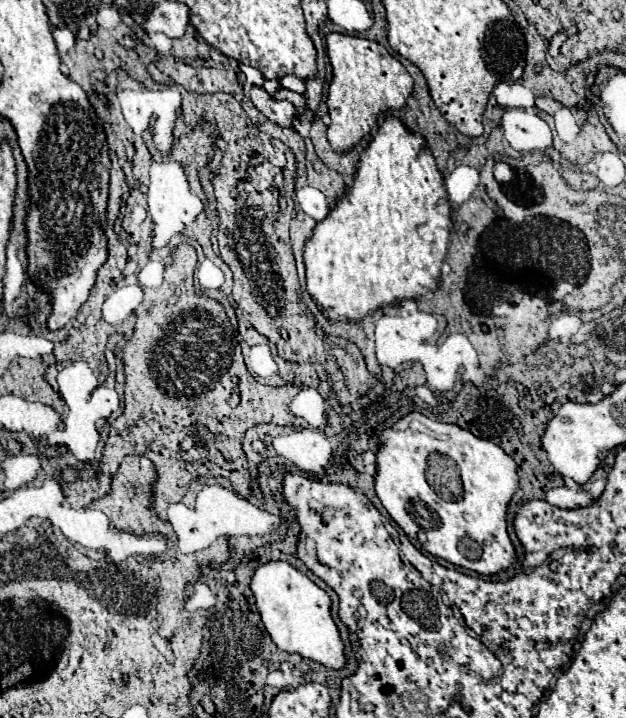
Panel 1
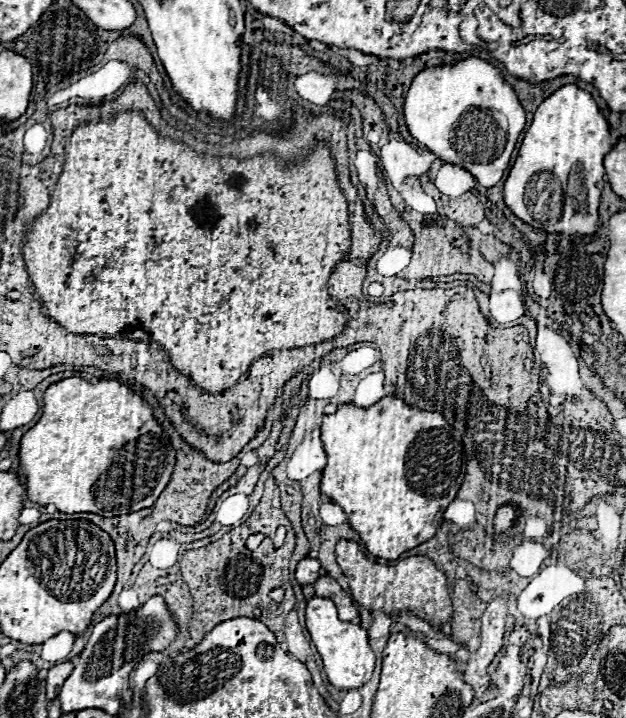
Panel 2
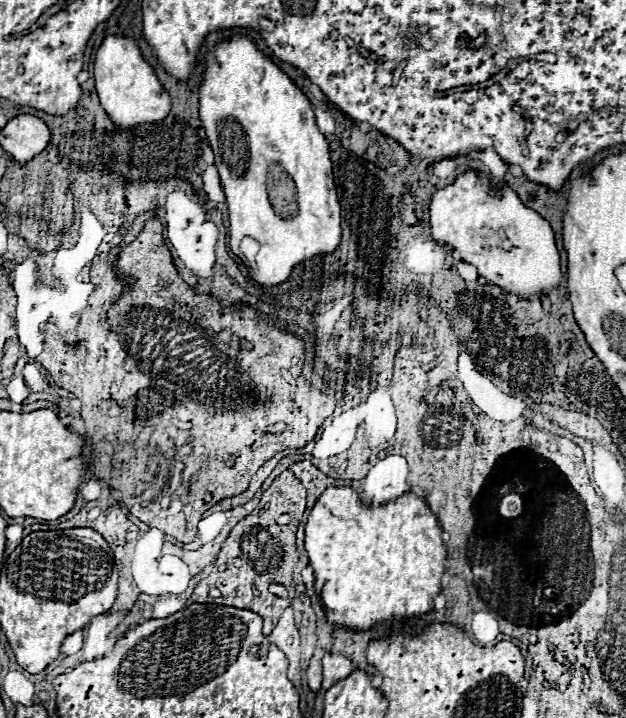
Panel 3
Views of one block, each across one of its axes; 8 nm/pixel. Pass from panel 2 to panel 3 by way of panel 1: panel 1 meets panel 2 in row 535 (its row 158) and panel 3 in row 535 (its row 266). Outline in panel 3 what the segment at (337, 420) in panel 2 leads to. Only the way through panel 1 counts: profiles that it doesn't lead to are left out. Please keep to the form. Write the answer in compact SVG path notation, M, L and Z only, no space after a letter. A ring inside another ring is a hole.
M326 488L322 492L322 496L318 498L318 502L314 504L310 516L308 516L308 524L306 524L306 552L310 558L310 564L314 568L314 576L316 576L316 594L322 600L322 608L326 612L326 620L336 626L336 628L352 628L354 632L364 632L364 630L372 630L376 626L390 626L390 628L406 628L406 622L410 620L418 620L420 616L428 614L434 608L434 598L438 596L438 592L442 590L442 574L446 570L446 548L442 542L442 528L436 520L436 516L432 514L432 510L428 508L426 500L408 492L404 496L400 496L394 502L382 504L378 508L368 508L362 506L358 500L358 494L352 488Z

